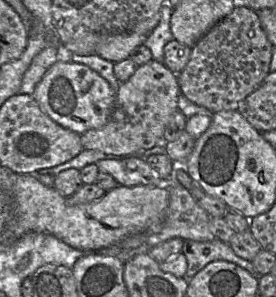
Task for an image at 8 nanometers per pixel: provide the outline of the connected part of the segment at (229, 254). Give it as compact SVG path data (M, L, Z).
M215 238L211 241L184 240L182 251L187 259L187 271L185 278L191 279L208 263L216 260L233 262L251 274L257 275L252 261L237 256L231 246Z

